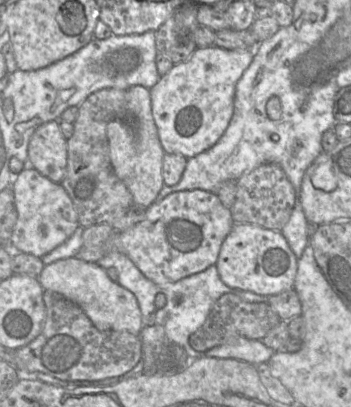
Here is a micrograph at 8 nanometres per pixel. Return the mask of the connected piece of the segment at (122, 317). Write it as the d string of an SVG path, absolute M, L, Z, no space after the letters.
M78 257L59 259L45 265L38 280L44 290L57 292L79 305L100 331L127 331L140 335L143 324L136 296L112 281L106 269L97 262L87 262Z

